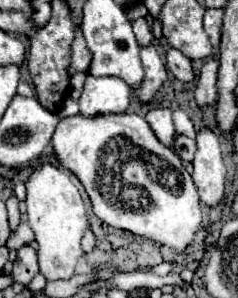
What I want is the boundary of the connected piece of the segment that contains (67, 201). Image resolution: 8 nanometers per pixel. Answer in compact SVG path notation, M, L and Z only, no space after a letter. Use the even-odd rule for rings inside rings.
M46 163L40 169L32 171L30 179L26 181L26 205L28 205L28 225L36 235L38 243L38 261L40 273L48 281L56 279L70 279L76 271L78 261L84 257L82 237L90 229L88 213L84 201L80 197L78 187L68 179L64 171Z

